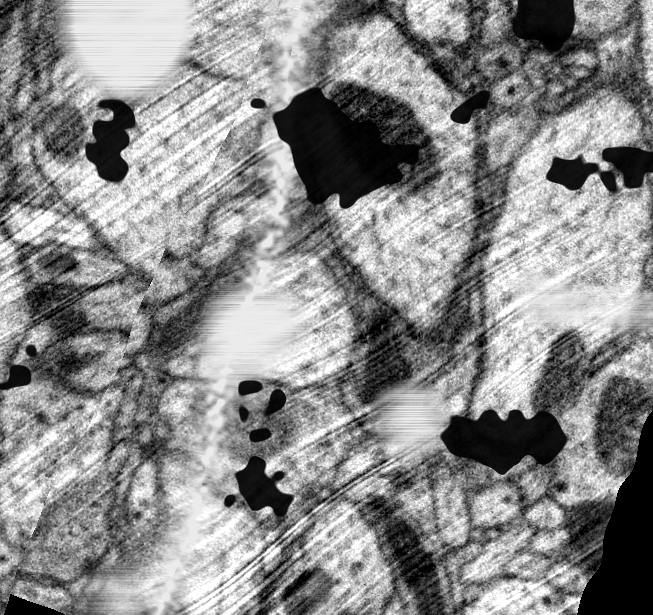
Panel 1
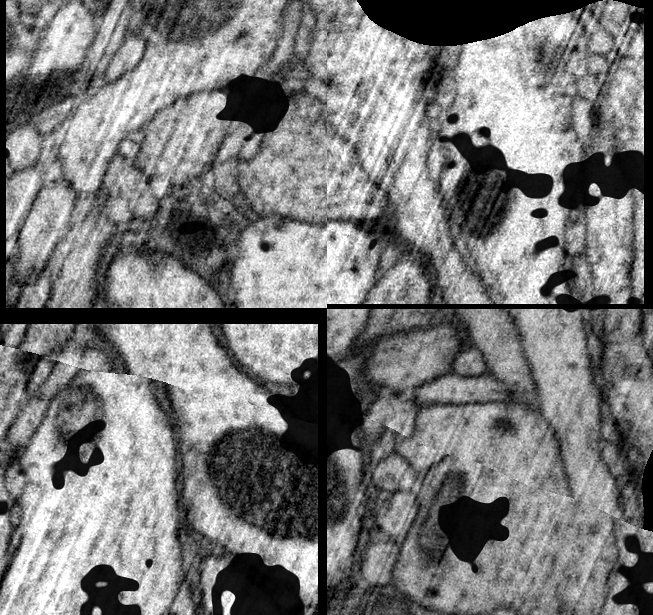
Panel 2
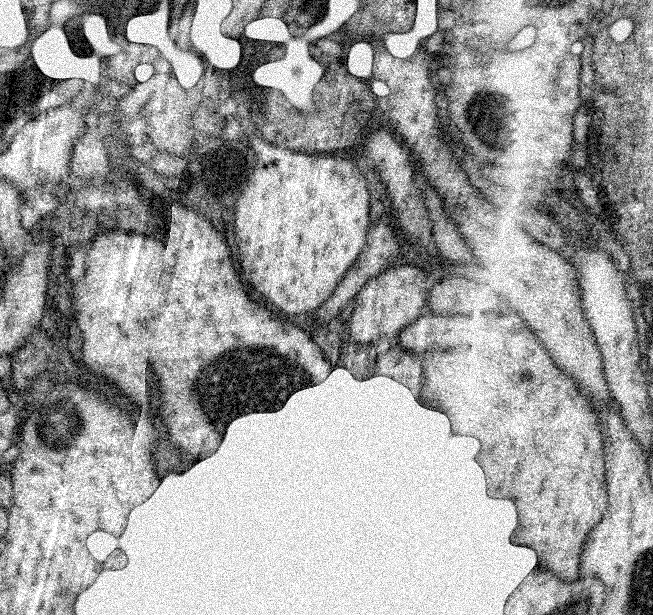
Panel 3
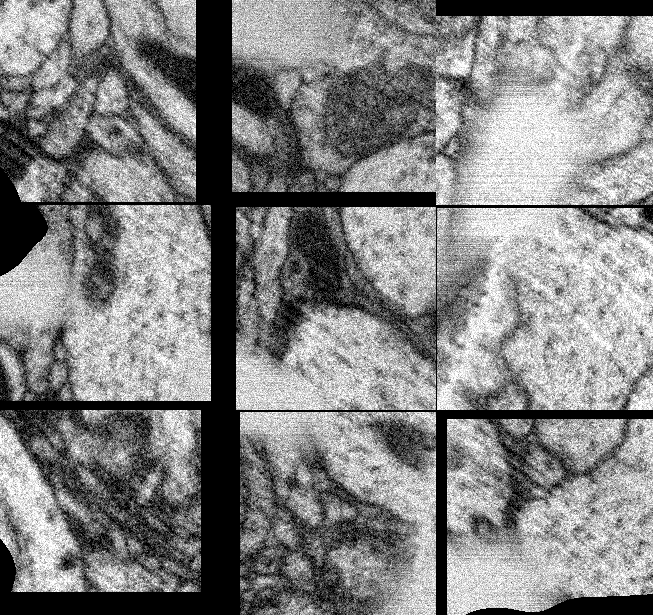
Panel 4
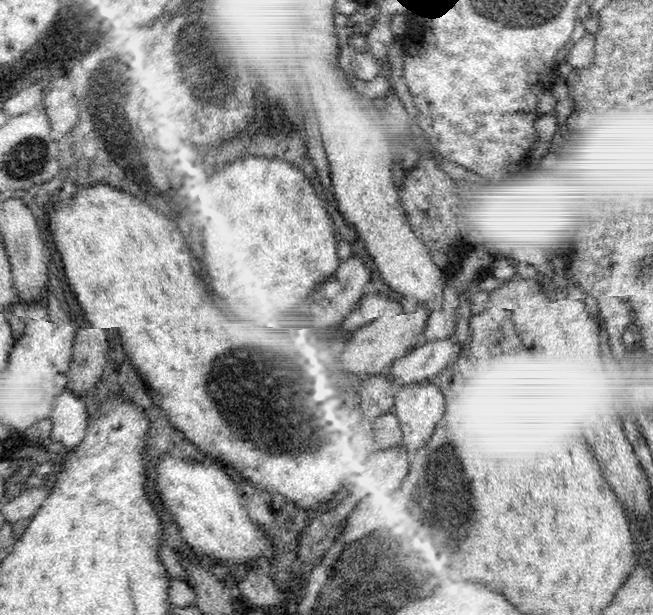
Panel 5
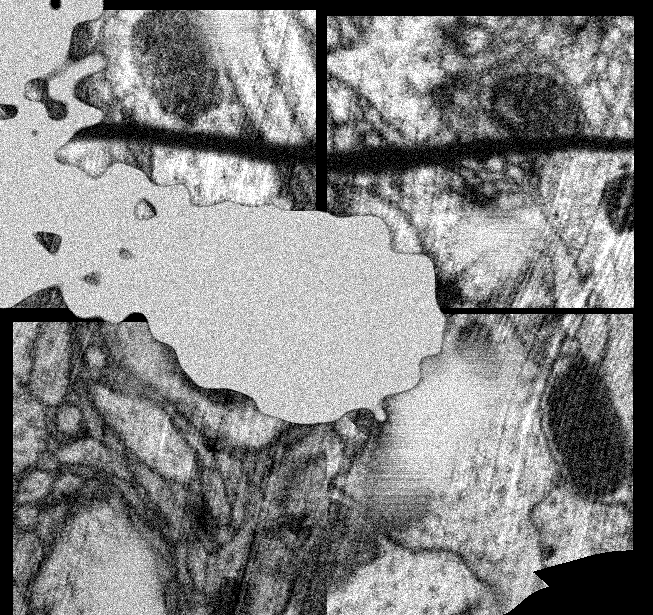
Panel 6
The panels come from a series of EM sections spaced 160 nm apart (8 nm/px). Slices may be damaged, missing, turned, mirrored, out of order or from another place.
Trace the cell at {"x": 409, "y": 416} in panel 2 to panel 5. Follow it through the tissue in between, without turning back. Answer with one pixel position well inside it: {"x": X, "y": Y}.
{"x": 418, "y": 407}

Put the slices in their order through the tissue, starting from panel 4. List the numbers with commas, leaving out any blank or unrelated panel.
4, 1, 2, 3, 5, 6

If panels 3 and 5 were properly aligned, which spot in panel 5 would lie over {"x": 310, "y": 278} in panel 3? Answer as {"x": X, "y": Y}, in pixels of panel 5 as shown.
{"x": 281, "y": 288}

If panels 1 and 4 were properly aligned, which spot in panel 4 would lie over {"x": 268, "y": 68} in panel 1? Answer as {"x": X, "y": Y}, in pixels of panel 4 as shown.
{"x": 541, "y": 470}

